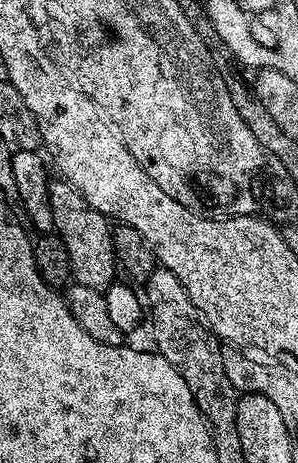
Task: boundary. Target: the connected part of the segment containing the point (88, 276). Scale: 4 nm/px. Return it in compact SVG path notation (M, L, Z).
M64 181L50 182L49 200L53 210L53 231L59 233L63 245L67 245L72 282L104 293L119 275L117 259L113 255L113 227L110 220L91 206L79 189Z

